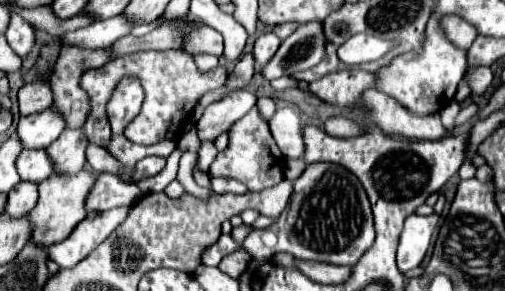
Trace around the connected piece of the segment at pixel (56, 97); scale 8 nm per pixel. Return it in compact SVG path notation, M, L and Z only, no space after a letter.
M63 49L59 55L59 61L55 65L55 73L51 75L51 91L53 91L53 107L59 109L59 113L65 119L67 129L77 129L83 125L83 119L87 119L89 101L83 89L79 89L79 77L93 67L101 67L109 61L107 49Z

